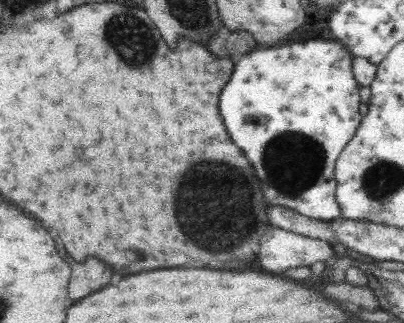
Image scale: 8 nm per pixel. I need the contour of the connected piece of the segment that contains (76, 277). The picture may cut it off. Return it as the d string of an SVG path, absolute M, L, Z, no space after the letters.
M87 258L83 264L77 264L71 260L71 284L69 284L69 300L81 300L87 294L93 294L95 290L107 286L111 282L113 272L99 262L97 258Z

